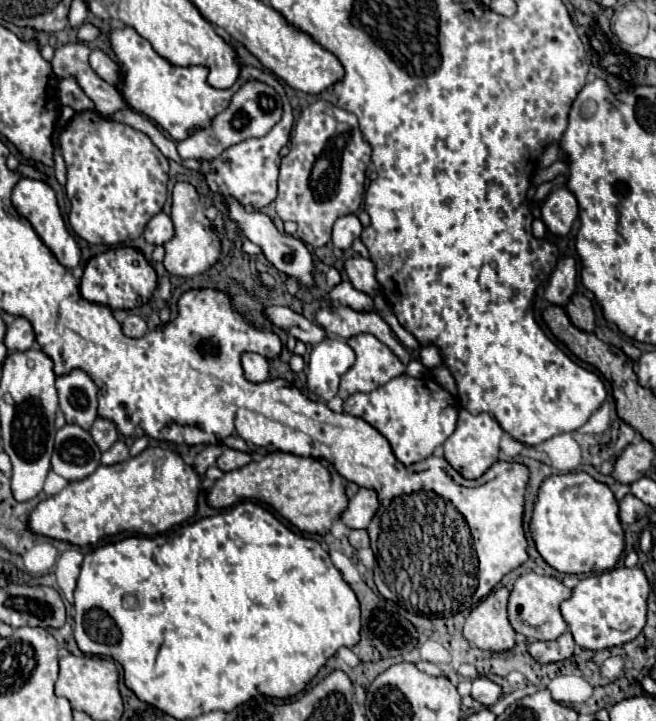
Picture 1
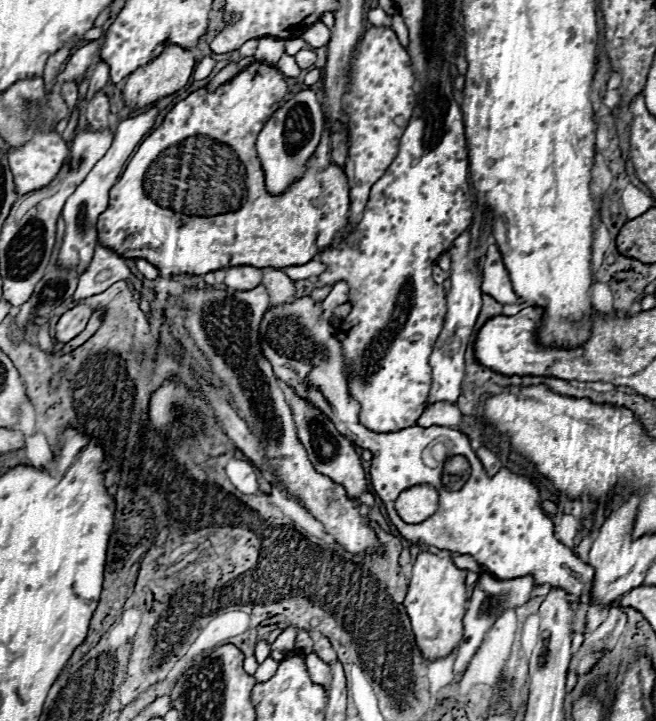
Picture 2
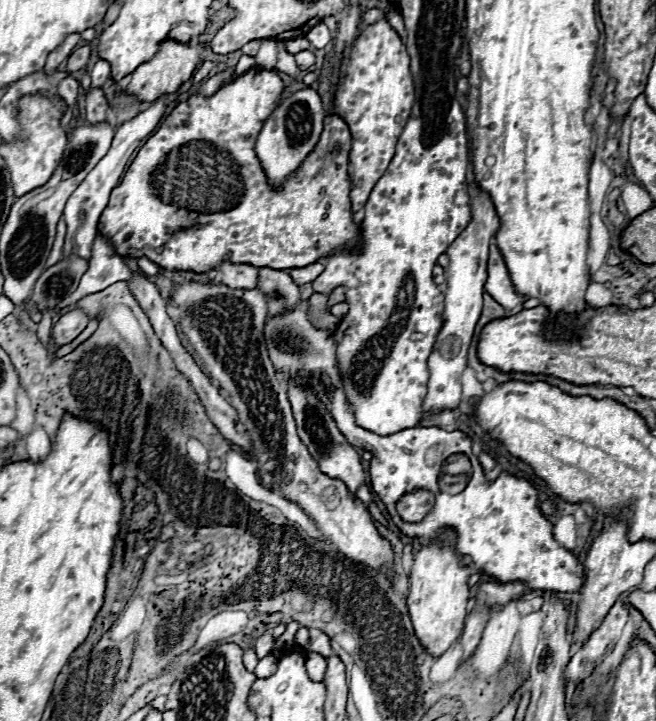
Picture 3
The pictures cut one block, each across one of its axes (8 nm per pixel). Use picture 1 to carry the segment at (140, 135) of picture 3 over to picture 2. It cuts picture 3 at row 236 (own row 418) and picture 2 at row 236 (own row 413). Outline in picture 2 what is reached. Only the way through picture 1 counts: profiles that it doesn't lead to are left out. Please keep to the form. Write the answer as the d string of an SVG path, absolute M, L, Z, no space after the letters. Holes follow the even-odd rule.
M150 108L146 110L144 114L138 114L134 118L128 118L128 120L122 120L116 128L116 136L114 136L114 142L110 146L110 150L104 154L104 158L100 158L96 162L96 166L92 168L92 172L84 178L84 182L76 188L76 192L66 200L64 204L64 210L62 210L62 216L64 216L64 222L66 222L66 232L64 232L64 240L62 240L62 246L60 246L60 254L58 254L58 260L56 260L56 266L60 268L66 268L66 270L76 270L78 274L82 274L92 256L94 256L94 248L96 248L96 222L98 222L98 216L108 208L108 192L110 188L116 184L128 156L132 154L132 150L140 144L140 140L152 130L152 124L158 116L158 110L156 108Z

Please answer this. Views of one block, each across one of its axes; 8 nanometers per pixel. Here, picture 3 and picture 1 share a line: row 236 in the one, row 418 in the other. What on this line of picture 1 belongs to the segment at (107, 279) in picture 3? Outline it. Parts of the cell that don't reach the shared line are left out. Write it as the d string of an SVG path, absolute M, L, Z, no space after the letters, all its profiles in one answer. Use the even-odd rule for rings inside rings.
M96 418L92 428L90 428L90 434L96 442L96 446L104 452L108 450L116 440L118 440L118 430L116 430L116 424L112 420L106 420L106 418Z

